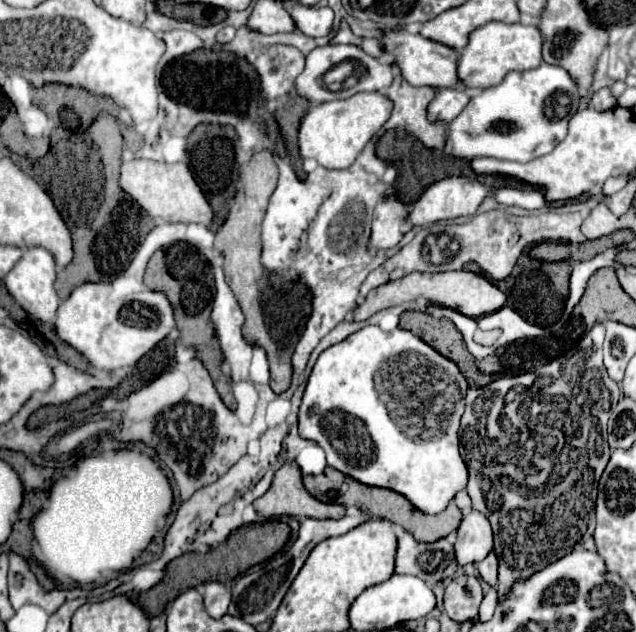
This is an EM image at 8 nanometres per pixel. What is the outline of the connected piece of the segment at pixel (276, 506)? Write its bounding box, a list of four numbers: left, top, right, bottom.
[253,461,345,519]

